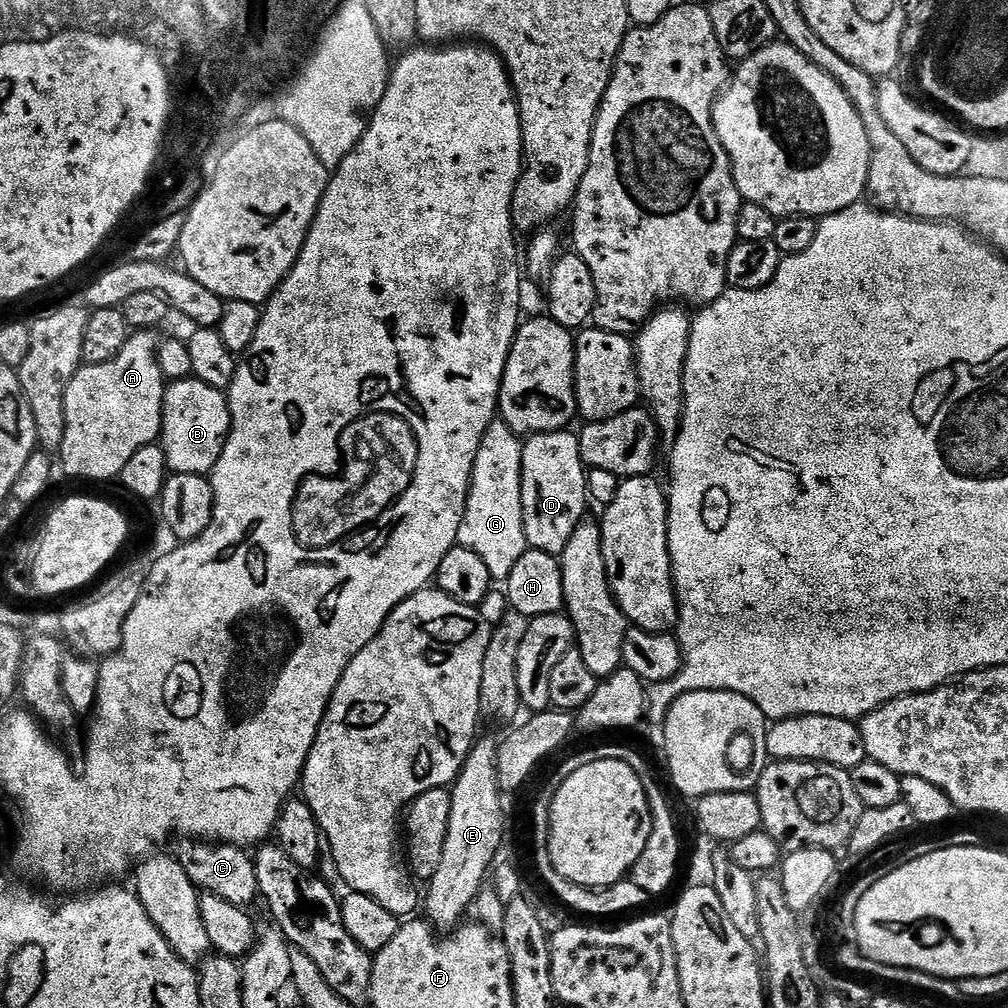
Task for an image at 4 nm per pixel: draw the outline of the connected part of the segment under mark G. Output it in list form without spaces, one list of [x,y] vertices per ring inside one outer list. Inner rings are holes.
[[[493,420],[476,455],[466,510],[462,526],[458,530],[459,547],[474,550],[474,554],[486,562],[486,570],[490,570],[493,581],[496,582],[507,581],[518,558],[522,558],[522,554],[529,549],[522,518],[523,449],[521,437],[510,430],[504,420]]]

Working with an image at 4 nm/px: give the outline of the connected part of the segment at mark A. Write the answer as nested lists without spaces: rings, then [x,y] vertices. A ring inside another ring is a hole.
[[[152,330],[133,331],[126,346],[110,362],[84,364],[74,374],[64,395],[66,434],[58,453],[66,475],[115,481],[142,446],[161,439],[166,381],[156,359],[156,335]]]

